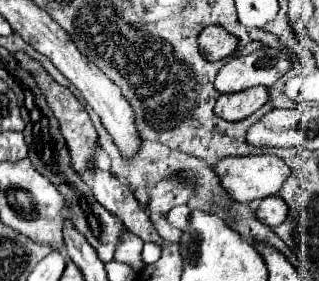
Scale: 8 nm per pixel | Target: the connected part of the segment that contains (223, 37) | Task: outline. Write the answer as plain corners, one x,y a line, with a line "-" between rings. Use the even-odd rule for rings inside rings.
206,26
198,36
198,48
210,62
228,58
234,54
236,46
236,38
232,38
226,30
220,30
220,26

